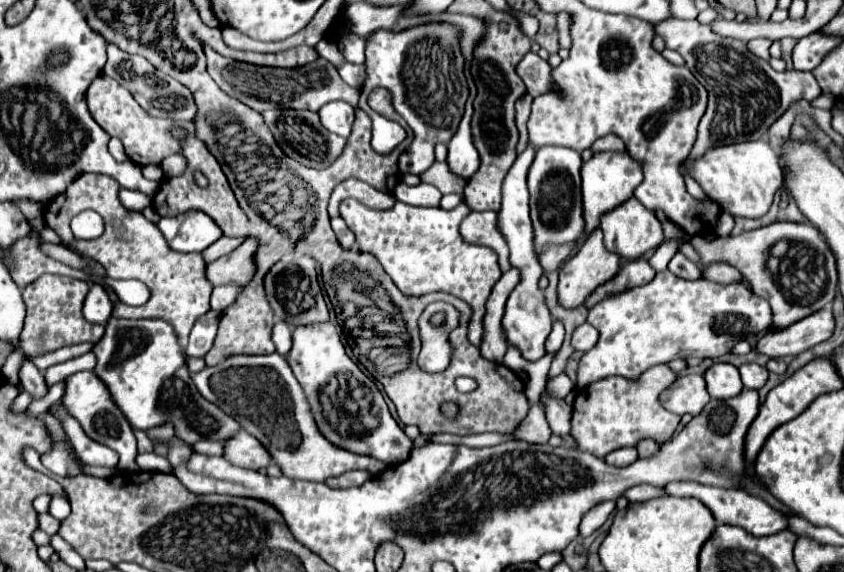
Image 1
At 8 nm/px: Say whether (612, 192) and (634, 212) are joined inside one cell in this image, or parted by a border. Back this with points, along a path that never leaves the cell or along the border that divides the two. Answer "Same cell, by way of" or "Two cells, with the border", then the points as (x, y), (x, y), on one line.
Two cells, with the border (600, 227), (600, 217), (605, 212), (614, 210), (625, 200), (634, 197)

